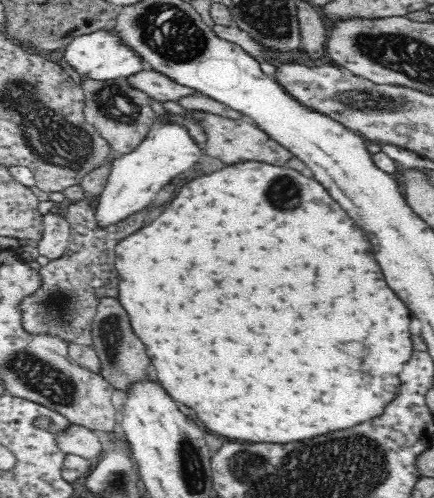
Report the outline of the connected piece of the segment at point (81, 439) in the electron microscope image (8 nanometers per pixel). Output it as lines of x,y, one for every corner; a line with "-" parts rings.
70,426
64,430
58,436
58,448
66,456
78,456
84,460
100,460
104,454
98,434
84,426

